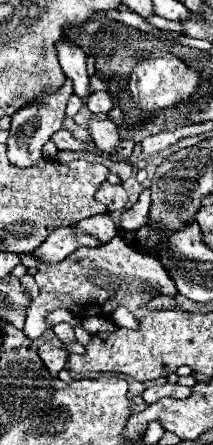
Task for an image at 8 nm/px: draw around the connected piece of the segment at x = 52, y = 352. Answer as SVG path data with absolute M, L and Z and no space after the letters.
M44 342L42 346L40 346L40 358L42 358L42 362L44 362L44 366L50 370L50 376L54 376L54 378L58 378L58 374L60 374L60 370L66 366L66 360L68 360L68 352L70 354L84 354L84 348L76 342L76 344L68 344L68 346L62 346L62 348L58 348L58 346L52 346L50 342Z

